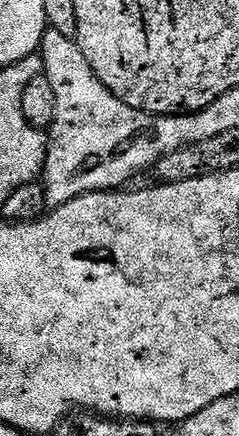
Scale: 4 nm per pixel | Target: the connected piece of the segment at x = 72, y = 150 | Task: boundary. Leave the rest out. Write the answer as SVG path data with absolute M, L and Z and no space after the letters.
M49 29L44 35L42 44L42 58L44 60L44 74L47 75L50 85L54 85L54 101L56 102L56 116L50 128L50 138L48 141L48 156L44 162L42 172L42 182L48 207L61 207L63 203L68 203L72 199L78 198L91 191L110 191L120 189L135 171L140 171L143 167L151 168L160 156L167 153L165 147L158 147L164 139L170 139L168 123L174 121L174 115L148 115L145 111L134 109L126 105L94 73L94 69L89 67L82 49L76 43L71 34L63 35L56 29Z

